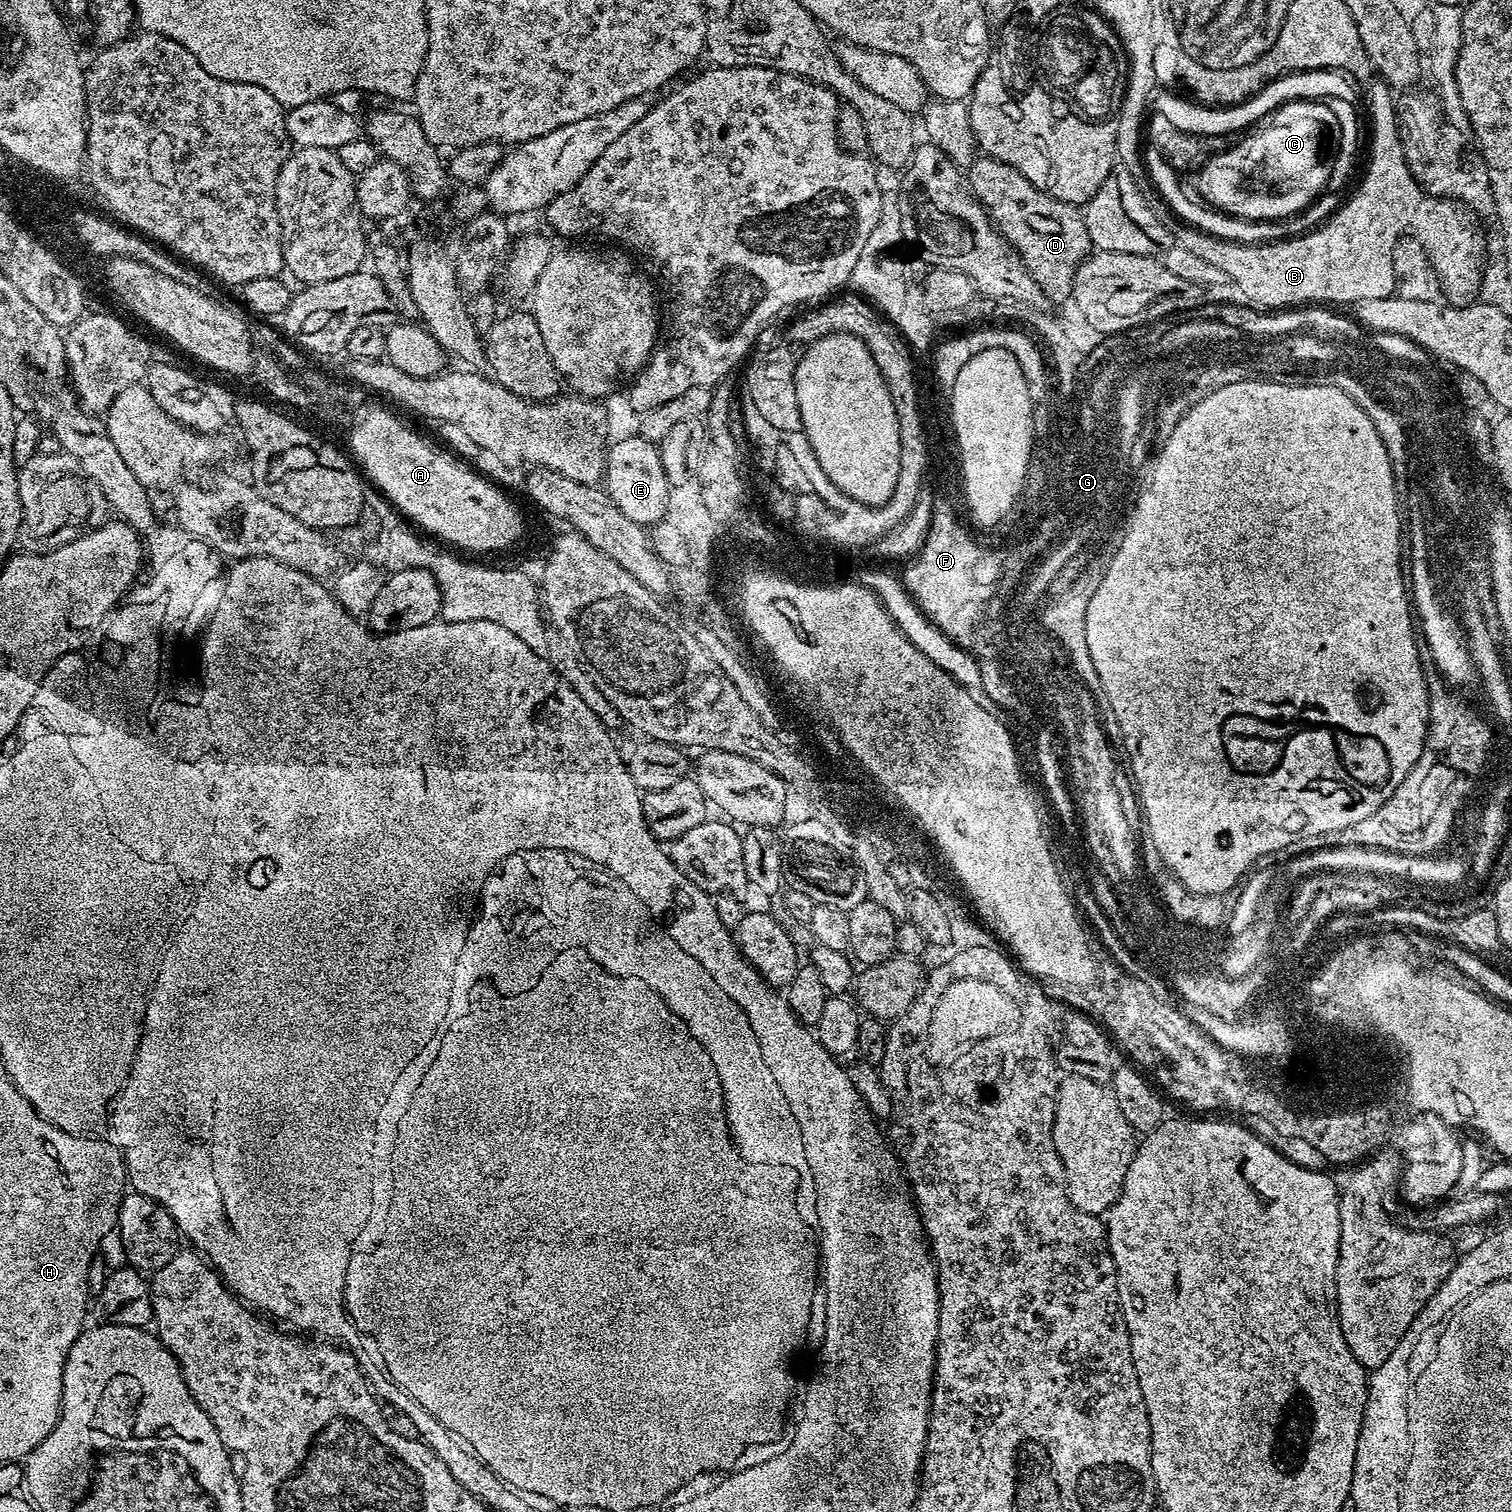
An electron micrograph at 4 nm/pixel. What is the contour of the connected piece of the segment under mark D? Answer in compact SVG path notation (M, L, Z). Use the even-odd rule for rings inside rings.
M992 154L981 155L972 161L966 168L966 179L972 195L984 205L997 231L1016 248L1026 271L1045 291L1046 297L1056 306L1067 301L1072 294L1078 266L1093 251L1083 211L1075 204L1062 202L1049 192L1043 192L1025 178L1017 165L1007 164L1003 158Z

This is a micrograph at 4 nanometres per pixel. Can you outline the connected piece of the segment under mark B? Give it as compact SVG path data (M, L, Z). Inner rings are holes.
M1376 82L1368 90L1368 112L1372 115L1372 145L1368 148L1368 169L1365 170L1356 193L1349 200L1345 199L1323 224L1308 230L1312 232L1306 233L1305 236L1296 236L1293 240L1280 240L1277 244L1260 244L1255 248L1254 245L1248 244L1252 242L1237 242L1231 238L1215 240L1211 236L1213 233L1203 227L1192 228L1196 226L1183 219L1168 218L1164 220L1164 225L1166 230L1170 230L1173 241L1186 246L1186 250L1201 256L1205 262L1218 266L1218 270L1226 270L1229 281L1240 287L1241 294L1245 296L1243 299L1249 305L1261 310L1284 310L1289 306L1308 306L1313 302L1326 302L1322 300L1359 306L1370 299L1393 295L1394 271L1393 263L1389 259L1390 245L1403 235L1413 235L1424 240L1424 245L1430 246L1432 258L1429 262L1435 272L1435 283L1438 288L1440 283L1440 288L1444 291L1443 299L1454 307L1474 304L1477 276L1483 271L1486 261L1475 232L1470 230L1469 218L1466 213L1457 212L1456 208L1440 208L1440 200L1424 200L1424 195L1416 188L1416 184L1411 184L1412 175L1400 161L1400 144L1394 142L1393 89L1383 82Z

